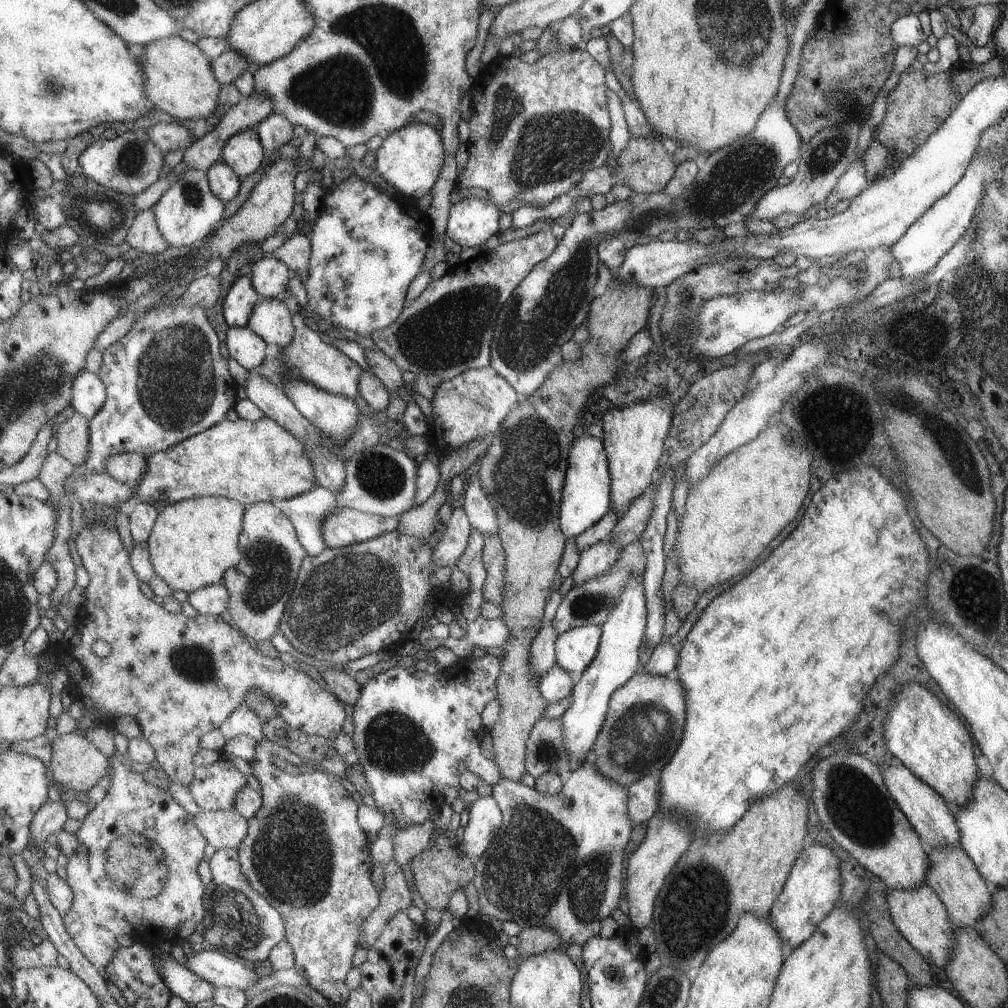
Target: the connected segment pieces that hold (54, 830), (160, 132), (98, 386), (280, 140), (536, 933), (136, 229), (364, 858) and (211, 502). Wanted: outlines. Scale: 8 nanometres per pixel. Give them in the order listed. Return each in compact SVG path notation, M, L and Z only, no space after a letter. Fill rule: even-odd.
M67 800L49 801L41 810L36 814L33 819L31 830L32 840L34 845L37 845L42 851L47 848L45 840L51 834L57 835L63 831L63 824L67 818Z
M158 123L149 128L150 137L167 154L176 150L187 150L196 140L191 136L191 131L182 123Z
M81 372L72 390L72 411L92 419L106 403L108 394L106 384L99 373Z
M272 112L258 124L257 131L260 133L265 152L269 154L270 151L277 151L289 144L293 140L295 128L286 116Z
M537 925L522 929L518 938L520 944L517 953L520 961L537 953L559 949L562 943L560 932L554 931L553 927Z
M154 209L138 212L135 222L127 232L127 242L139 252L162 253L169 248L169 241L161 232Z
M266 738L258 742L255 758L252 760L251 769L252 774L258 779L261 784L263 804L257 811L257 814L248 820L249 830L248 835L241 842L238 851L240 852L240 861L246 877L251 881L251 884L257 889L257 892L261 893L271 904L284 916L286 924L286 940L291 943L296 954L296 966L295 968L303 970L306 978L310 980L310 986L319 993L323 998L328 1000L331 1004L337 1007L345 1006L350 993L347 991L344 984L347 974L351 972L351 968L354 967L354 957L358 951L358 945L360 944L360 936L364 932L364 924L367 922L372 912L380 906L382 901L382 893L377 892L375 888L375 882L371 880L373 876L373 858L371 858L371 848L368 833L361 826L360 823L360 806L355 802L355 798L351 796L352 789L345 782L341 780L337 775L330 774L324 770L314 770L312 773L299 773L296 775L287 774L283 770L279 770L271 756L279 756L284 758L289 763L300 764L305 760L291 749L285 748L280 744L274 743Z
M197 497L170 504L160 512L147 542L155 570L173 590L189 594L197 589L221 583L226 572L241 562L240 536L244 527L245 505L227 497Z

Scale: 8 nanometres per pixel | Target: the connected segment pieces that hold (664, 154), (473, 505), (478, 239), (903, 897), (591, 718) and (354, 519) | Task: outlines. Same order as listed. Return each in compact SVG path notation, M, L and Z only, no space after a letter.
M635 138L628 142L618 156L625 180L633 192L658 193L665 191L677 172L669 145L659 139Z
M477 475L468 483L464 492L462 507L471 526L480 534L483 534L485 538L495 533L499 534L499 515L488 494L483 490L482 483Z
M464 198L452 205L446 236L462 248L479 248L500 231L501 214L490 198Z
M925 883L907 890L886 888L886 895L890 916L893 917L893 922L900 929L901 934L905 936L905 940L908 940L909 944L931 964L937 967L945 966L950 958L950 952L953 952L955 929L949 920L944 903L936 892Z
M636 575L623 591L618 605L603 625L604 634L596 659L574 686L572 705L561 717L564 724L564 741L568 750L568 762L577 761L578 766L588 758L588 754L598 741L608 712L612 696L624 687L633 676L641 671L641 647L648 627L648 600L644 585L644 575Z
M343 507L331 511L325 517L322 531L328 547L346 547L397 531L399 521L400 516L382 517Z

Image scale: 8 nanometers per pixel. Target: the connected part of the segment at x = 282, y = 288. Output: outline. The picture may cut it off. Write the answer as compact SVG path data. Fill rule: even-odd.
M264 255L251 266L252 283L257 292L269 297L284 297L293 270L273 255Z

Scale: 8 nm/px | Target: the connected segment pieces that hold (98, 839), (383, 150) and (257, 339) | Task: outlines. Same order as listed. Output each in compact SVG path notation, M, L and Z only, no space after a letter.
M117 752L117 754L109 759L110 774L112 775L111 788L109 789L106 799L99 802L98 805L95 804L93 810L89 811L89 814L79 827L77 831L79 846L70 856L66 865L68 868L67 881L74 890L74 905L68 913L63 915L67 930L70 932L73 940L83 951L83 954L93 963L93 966L98 969L106 969L107 965L112 963L116 952L120 948L119 944L117 944L117 938L119 938L119 936L130 936L135 940L142 939L142 941L146 943L167 941L171 944L180 944L185 938L189 938L189 936L198 929L198 925L207 914L207 909L204 905L207 886L205 886L205 882L203 882L201 876L199 876L199 864L201 864L201 860L205 858L205 848L207 848L209 842L203 832L201 832L201 829L197 826L195 815L190 813L173 796L171 791L149 783L144 777L144 773L137 773L131 770L132 761L125 756L125 754Z
M415 120L383 138L382 145L376 151L375 169L387 183L413 198L431 193L445 162L445 144L441 131Z
M249 325L230 327L225 340L229 356L240 363L247 371L257 371L267 358L267 341L263 340Z

